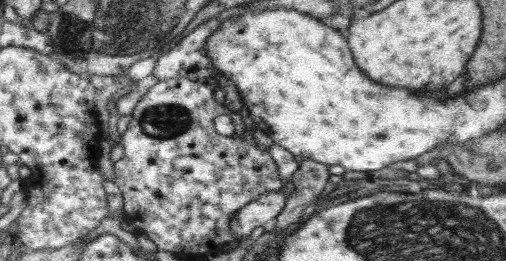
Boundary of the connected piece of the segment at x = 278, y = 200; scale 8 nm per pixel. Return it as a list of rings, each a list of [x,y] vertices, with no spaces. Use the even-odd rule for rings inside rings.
[[[286,187],[282,188],[280,192],[270,192],[266,195],[260,195],[258,198],[252,200],[252,202],[246,204],[246,206],[242,206],[240,210],[237,210],[230,219],[229,226],[236,241],[249,236],[252,230],[258,228],[258,226],[270,227],[277,216],[283,211],[287,199],[287,196],[284,194],[285,192]]]

